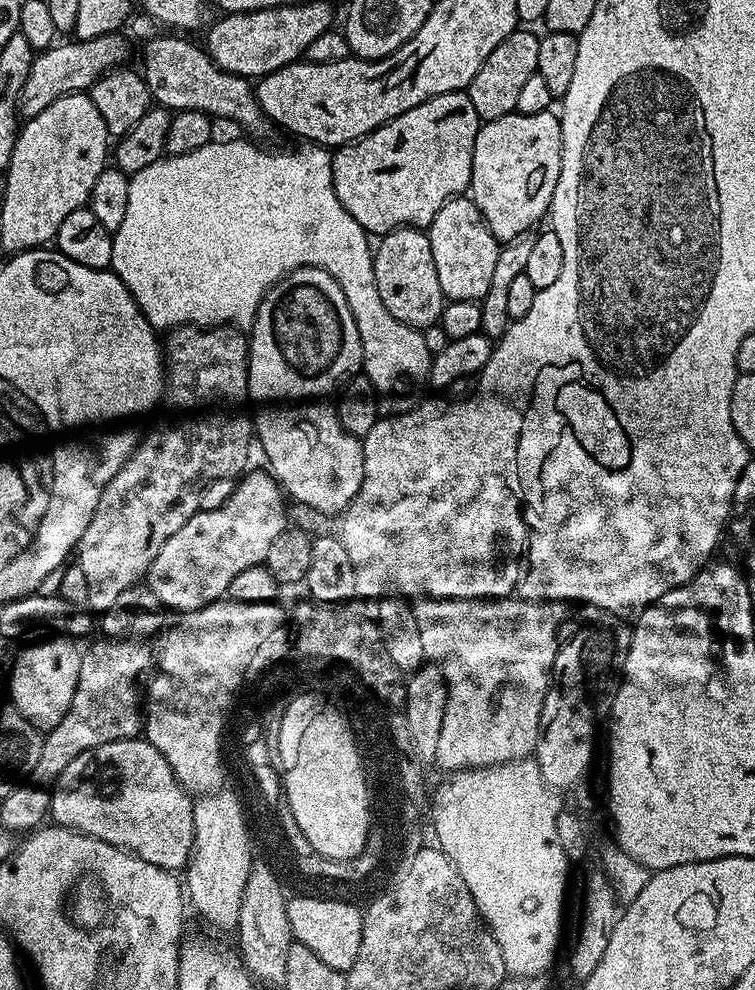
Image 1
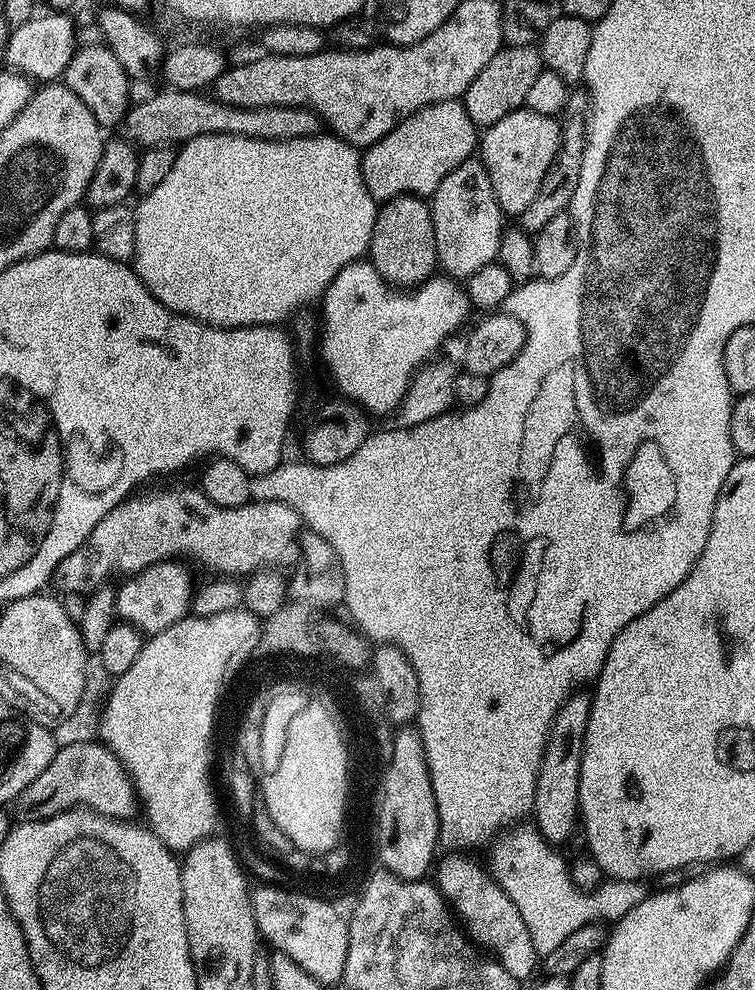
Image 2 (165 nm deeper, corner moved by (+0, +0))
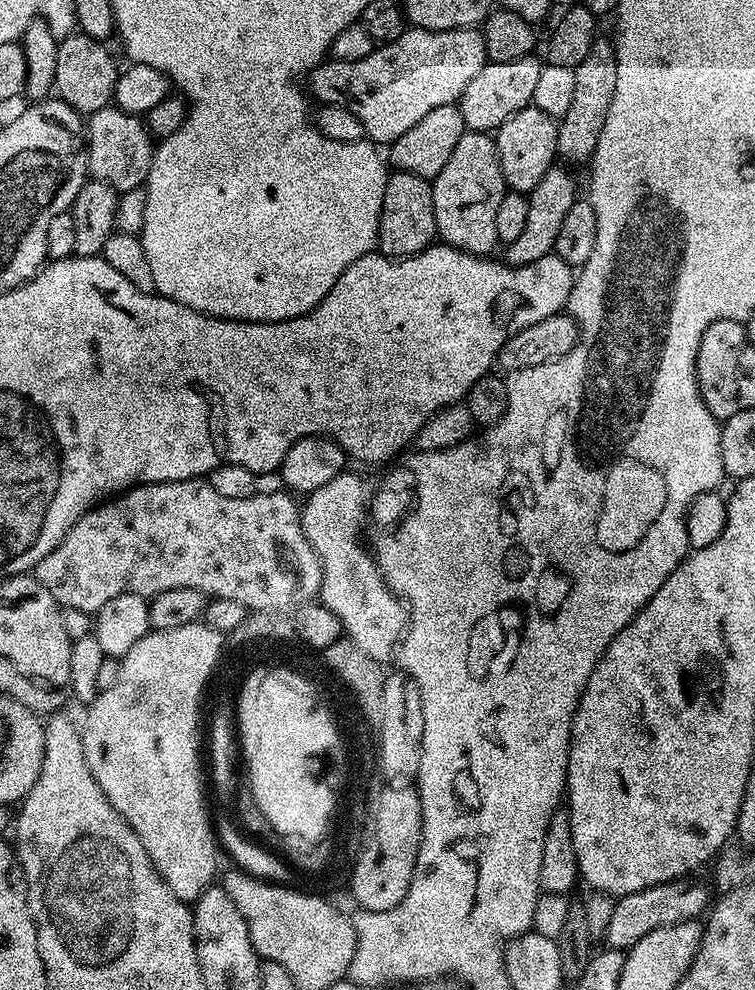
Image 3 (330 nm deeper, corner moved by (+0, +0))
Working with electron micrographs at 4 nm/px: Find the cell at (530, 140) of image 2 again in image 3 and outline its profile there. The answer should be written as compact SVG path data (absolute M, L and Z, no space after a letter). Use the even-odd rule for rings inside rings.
M529 106L518 110L510 118L506 118L506 122L502 122L502 126L496 129L494 139L502 166L504 183L511 191L525 194L532 192L534 186L542 182L546 170L554 166L554 161L558 156L556 151L557 127L557 121L553 117L534 106Z

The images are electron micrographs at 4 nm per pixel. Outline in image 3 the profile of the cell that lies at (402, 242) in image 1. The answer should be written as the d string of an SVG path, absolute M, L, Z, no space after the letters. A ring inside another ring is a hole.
M393 171L386 182L378 230L378 248L385 256L403 258L432 247L437 239L431 183L418 174Z

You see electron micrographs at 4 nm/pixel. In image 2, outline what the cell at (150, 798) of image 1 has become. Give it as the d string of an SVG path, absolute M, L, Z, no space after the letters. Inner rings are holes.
M76 740L73 744L57 747L54 758L22 794L14 801L17 821L45 820L67 812L70 808L85 807L89 812L111 816L113 820L131 821L138 812L136 787L123 762L104 743L92 740Z

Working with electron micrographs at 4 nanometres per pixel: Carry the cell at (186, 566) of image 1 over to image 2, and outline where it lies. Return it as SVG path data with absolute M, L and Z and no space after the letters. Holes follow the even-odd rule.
M179 559L163 560L146 570L136 573L134 576L127 577L123 581L124 585L115 589L117 617L123 623L133 624L136 629L144 633L145 637L156 636L162 630L166 630L183 620L185 616L189 615L194 591L194 583L192 584L192 576L188 573L188 568L189 565Z

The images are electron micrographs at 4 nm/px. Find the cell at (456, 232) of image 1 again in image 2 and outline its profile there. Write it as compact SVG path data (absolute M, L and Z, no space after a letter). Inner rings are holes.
M473 158L450 170L450 174L442 178L442 186L432 192L430 207L436 259L449 277L467 278L497 259L506 216L500 211L498 198L494 198L494 186L490 186L490 174L483 160Z

